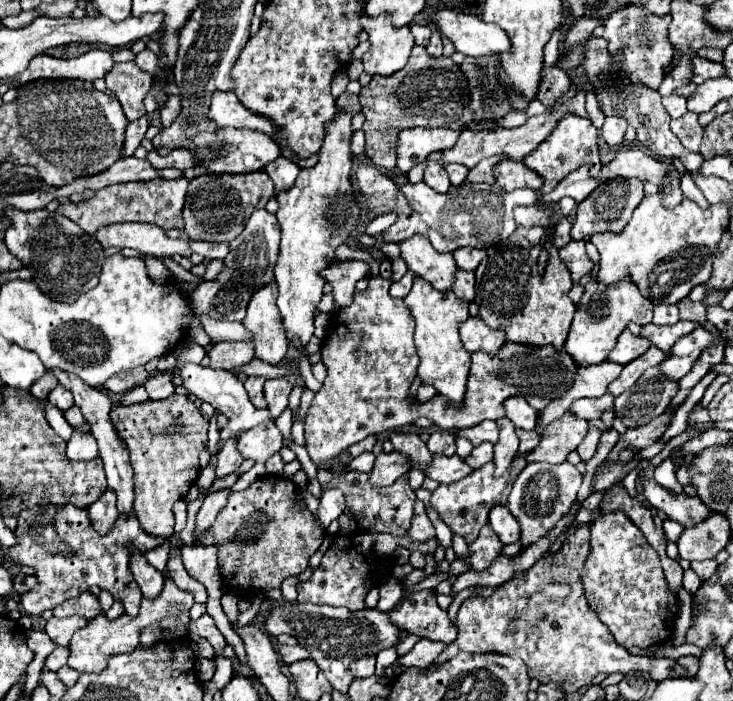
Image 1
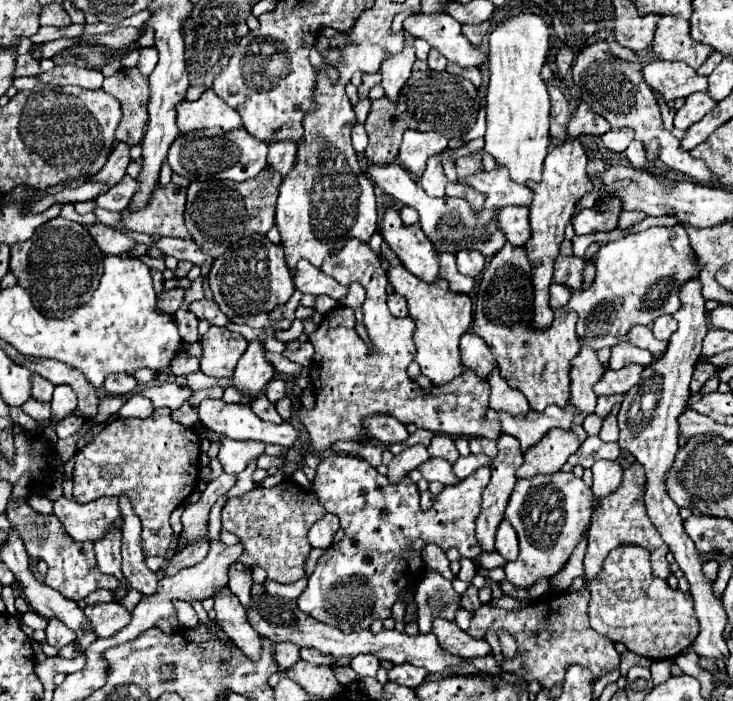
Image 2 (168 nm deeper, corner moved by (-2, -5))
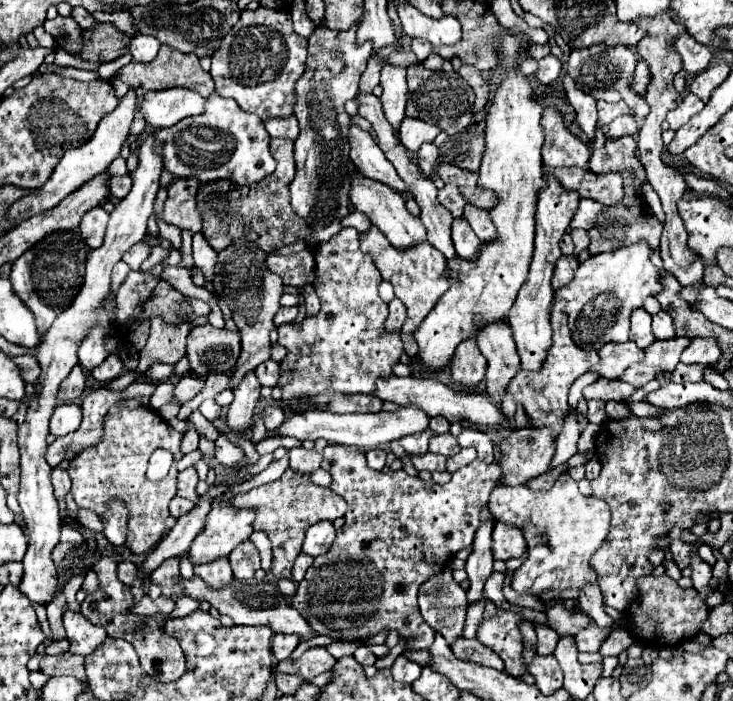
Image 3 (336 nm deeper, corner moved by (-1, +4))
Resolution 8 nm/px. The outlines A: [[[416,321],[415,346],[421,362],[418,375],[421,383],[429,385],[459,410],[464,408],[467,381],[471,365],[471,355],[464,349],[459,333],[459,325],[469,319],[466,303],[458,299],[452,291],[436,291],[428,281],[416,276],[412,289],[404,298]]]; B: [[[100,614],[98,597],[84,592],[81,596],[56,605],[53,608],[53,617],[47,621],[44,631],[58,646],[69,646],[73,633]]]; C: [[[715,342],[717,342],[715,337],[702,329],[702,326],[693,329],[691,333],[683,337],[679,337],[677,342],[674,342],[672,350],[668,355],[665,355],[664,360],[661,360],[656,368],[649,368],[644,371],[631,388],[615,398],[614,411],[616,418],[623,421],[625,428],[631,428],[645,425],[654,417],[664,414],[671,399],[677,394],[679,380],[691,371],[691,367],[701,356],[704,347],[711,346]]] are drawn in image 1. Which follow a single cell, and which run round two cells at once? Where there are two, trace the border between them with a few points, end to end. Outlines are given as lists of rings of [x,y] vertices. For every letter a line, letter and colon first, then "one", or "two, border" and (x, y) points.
A: one
B: two, border (53, 617), (76, 614), (82, 615), (87, 621)
C: two, border (657, 367), (657, 372), (660, 375), (677, 382)

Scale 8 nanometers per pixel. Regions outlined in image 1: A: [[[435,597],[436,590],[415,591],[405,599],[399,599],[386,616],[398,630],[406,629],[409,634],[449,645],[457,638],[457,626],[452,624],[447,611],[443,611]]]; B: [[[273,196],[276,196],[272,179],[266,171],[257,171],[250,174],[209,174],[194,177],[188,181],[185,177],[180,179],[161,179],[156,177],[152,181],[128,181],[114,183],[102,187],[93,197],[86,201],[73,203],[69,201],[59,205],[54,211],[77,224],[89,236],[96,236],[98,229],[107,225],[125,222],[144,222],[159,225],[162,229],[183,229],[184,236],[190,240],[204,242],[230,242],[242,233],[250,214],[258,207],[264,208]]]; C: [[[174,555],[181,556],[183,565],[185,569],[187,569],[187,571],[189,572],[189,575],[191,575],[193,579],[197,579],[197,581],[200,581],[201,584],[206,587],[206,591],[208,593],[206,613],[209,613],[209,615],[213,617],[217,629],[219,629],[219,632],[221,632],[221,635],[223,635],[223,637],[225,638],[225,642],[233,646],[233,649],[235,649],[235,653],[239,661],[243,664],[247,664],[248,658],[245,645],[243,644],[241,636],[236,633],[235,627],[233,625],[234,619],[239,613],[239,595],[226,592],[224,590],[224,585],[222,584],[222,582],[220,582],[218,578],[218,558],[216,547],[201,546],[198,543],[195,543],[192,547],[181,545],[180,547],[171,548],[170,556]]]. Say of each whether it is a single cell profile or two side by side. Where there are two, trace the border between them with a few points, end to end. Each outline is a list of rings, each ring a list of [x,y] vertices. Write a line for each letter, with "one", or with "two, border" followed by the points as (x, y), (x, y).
A: one
B: two, border (189, 181), (181, 211), (184, 229)
C: two, border (225, 591), (220, 596), (219, 601), (224, 614), (232, 623)

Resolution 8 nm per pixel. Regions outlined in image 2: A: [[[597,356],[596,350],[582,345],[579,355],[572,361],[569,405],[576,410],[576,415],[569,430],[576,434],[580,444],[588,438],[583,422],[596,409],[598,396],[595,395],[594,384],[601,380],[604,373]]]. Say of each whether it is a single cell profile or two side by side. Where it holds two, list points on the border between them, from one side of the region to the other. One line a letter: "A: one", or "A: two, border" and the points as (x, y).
A: one

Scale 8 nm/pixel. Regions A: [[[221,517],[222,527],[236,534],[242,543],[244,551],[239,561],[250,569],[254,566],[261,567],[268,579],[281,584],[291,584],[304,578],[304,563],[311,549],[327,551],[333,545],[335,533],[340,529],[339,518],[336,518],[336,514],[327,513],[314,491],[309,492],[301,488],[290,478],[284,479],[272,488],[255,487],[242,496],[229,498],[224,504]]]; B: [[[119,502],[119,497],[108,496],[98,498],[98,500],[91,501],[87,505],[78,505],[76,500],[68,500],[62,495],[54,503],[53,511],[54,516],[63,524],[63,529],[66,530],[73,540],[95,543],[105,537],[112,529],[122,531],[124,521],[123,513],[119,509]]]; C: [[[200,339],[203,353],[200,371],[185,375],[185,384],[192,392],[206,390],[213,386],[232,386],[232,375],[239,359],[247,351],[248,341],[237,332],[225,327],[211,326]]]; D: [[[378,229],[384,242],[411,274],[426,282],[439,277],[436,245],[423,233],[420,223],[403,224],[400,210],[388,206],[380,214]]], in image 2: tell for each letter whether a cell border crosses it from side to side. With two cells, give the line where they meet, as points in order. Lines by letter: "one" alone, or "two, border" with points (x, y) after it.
A: two, border (327, 513), (307, 533), (307, 541), (312, 548)
B: one
C: two, border (200, 371), (210, 377), (231, 379)
D: one

